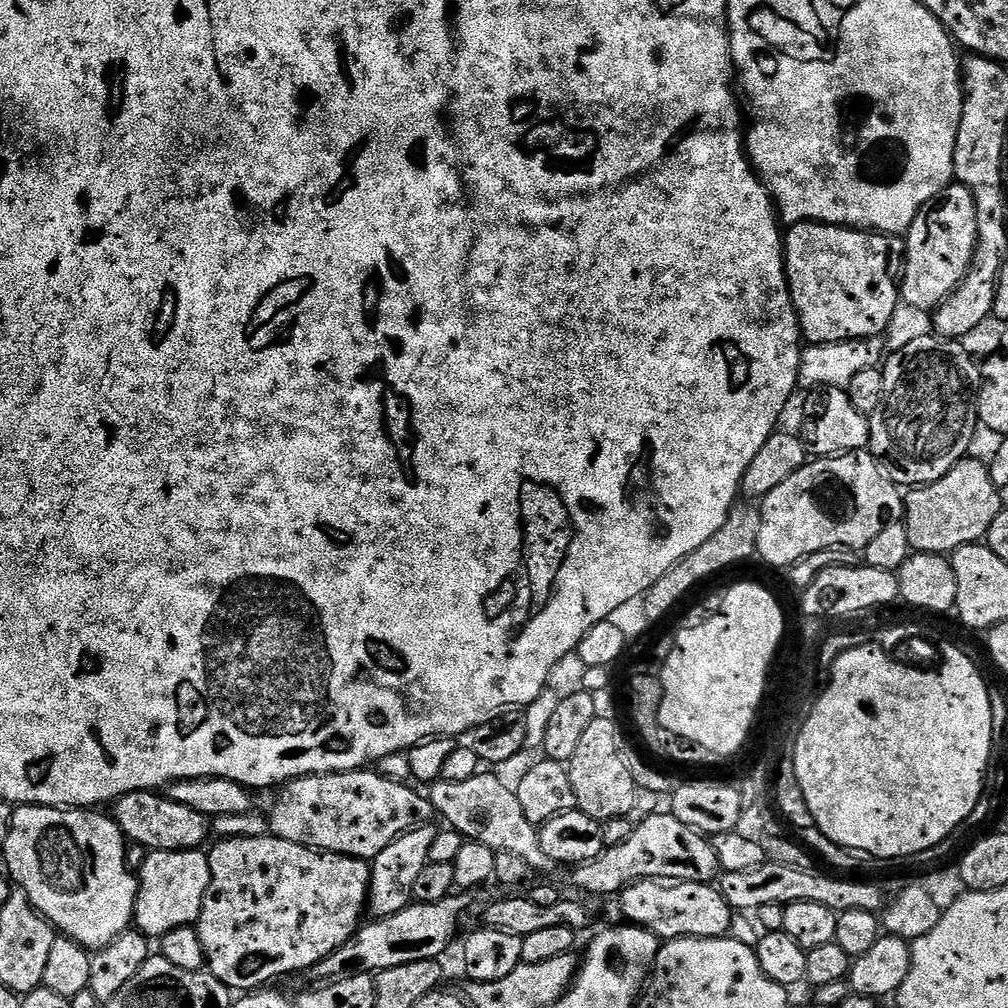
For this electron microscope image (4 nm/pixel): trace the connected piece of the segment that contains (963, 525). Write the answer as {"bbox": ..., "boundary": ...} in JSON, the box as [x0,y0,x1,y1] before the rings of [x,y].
{"bbox":[902,458,1002,554],"boundary":[[[965,458],[955,464],[938,482],[921,484],[904,496],[902,523],[910,534],[913,553],[939,552],[951,554],[967,544],[978,544],[990,530],[990,522],[1002,507],[1001,489],[994,486],[982,459]]]}

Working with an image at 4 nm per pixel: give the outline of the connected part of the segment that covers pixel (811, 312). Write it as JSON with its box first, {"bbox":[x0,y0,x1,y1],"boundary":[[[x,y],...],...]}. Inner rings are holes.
{"bbox":[784,222,906,344],"boundary":[[[805,222],[791,225],[784,236],[784,272],[788,276],[788,289],[792,295],[792,305],[798,314],[801,337],[808,344],[837,344],[847,340],[870,340],[884,334],[880,332],[887,330],[888,323],[896,316],[896,303],[899,305],[902,300],[902,288],[898,281],[902,276],[902,261],[905,255],[906,244],[899,236],[884,235],[871,230],[842,228],[839,224]]]}

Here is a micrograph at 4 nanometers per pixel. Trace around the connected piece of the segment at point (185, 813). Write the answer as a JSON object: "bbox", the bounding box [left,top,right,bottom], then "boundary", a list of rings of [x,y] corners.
{"bbox":[114,791,210,852],"boundary":[[[155,791],[131,792],[115,801],[114,819],[125,837],[153,852],[191,852],[203,849],[204,839],[210,836],[209,817],[182,806],[182,802],[169,800],[167,795]]]}

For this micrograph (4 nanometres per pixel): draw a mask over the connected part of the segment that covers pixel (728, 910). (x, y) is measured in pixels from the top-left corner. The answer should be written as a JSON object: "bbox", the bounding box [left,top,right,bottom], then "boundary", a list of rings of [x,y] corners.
{"bbox":[620,880,734,942],"boundary":[[[637,880],[621,892],[620,899],[622,912],[629,923],[647,929],[664,942],[679,937],[718,938],[728,936],[732,930],[734,910],[715,883],[678,882],[668,885],[654,880]]]}

